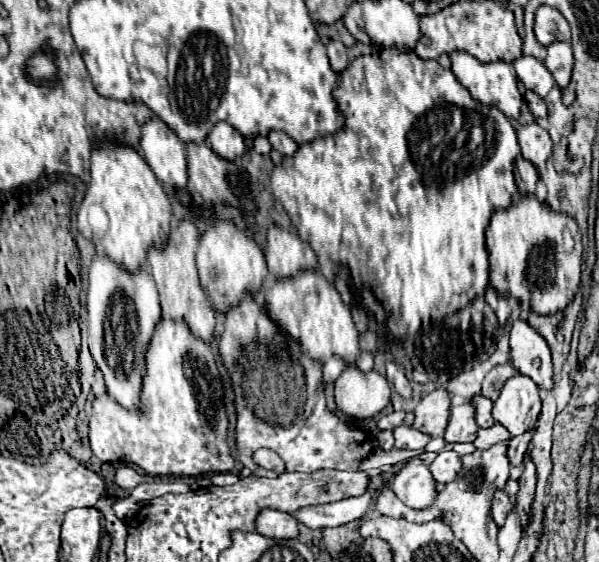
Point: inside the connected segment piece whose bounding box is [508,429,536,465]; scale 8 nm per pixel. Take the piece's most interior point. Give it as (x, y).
(518, 446)

